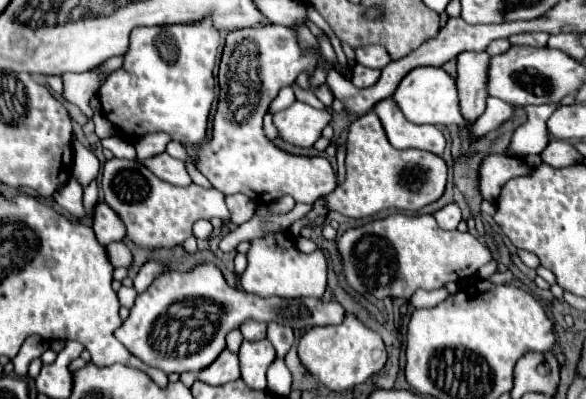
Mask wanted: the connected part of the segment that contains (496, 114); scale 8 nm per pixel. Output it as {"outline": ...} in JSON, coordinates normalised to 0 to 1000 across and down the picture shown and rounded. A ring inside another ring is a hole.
{"outline":[[[829,243],[829,278],[826,288],[809,308],[809,338],[826,343],[833,328],[846,323],[853,308],[860,308],[867,293],[874,288],[874,268],[860,263],[857,253],[843,248],[843,243]]]}

